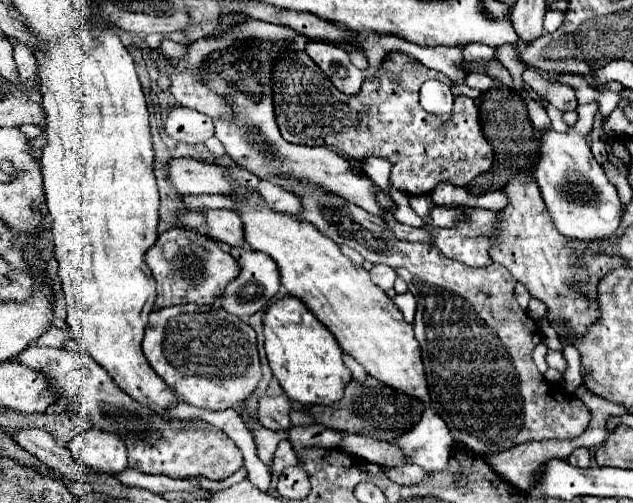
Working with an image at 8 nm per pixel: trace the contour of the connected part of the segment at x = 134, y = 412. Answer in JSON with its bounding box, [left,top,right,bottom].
[19,345,243,479]

